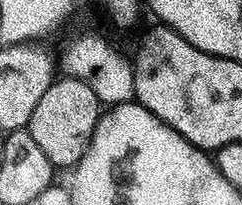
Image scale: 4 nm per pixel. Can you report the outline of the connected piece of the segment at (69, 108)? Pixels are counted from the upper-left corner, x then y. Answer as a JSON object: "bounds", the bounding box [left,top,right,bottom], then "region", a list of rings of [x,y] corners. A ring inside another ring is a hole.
{"bounds":[28,77,99,169],"region":[[[58,77],[48,85],[44,97],[37,102],[28,129],[36,145],[40,145],[40,149],[47,155],[48,161],[52,161],[55,169],[73,169],[88,149],[99,114],[98,98],[87,83],[73,77]]]}

